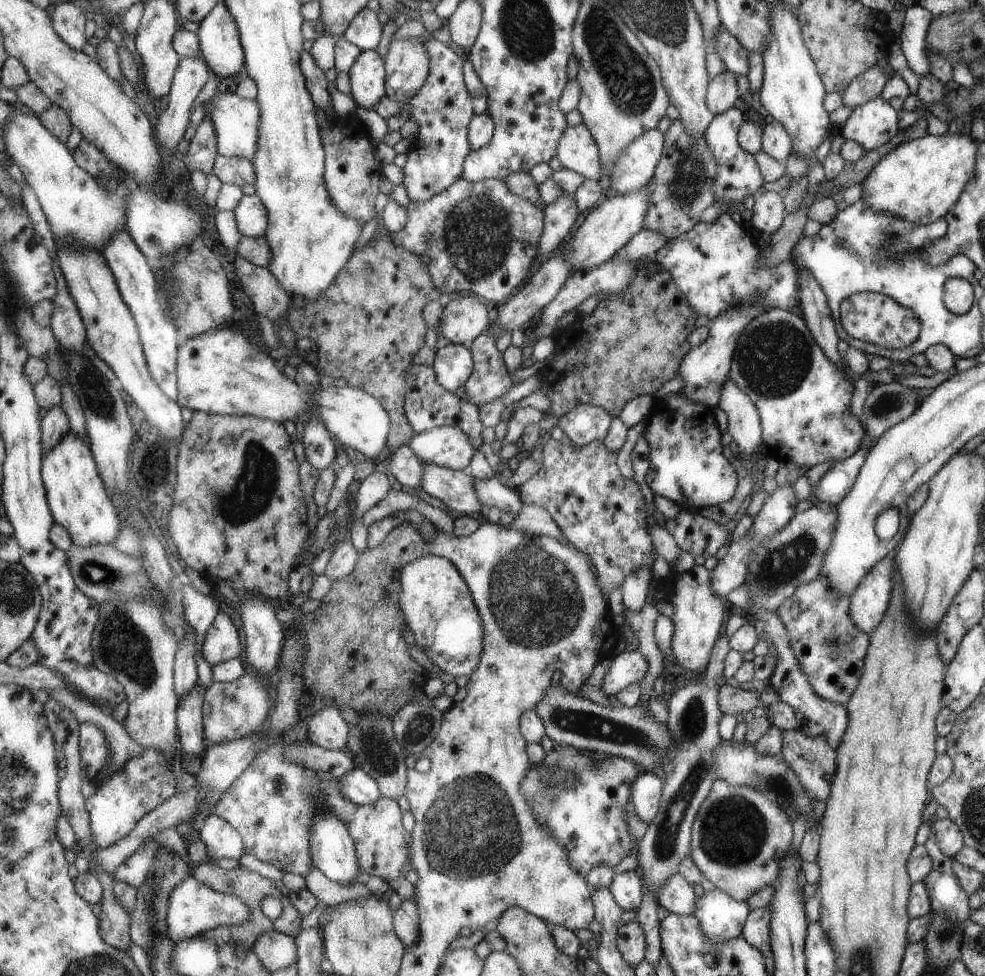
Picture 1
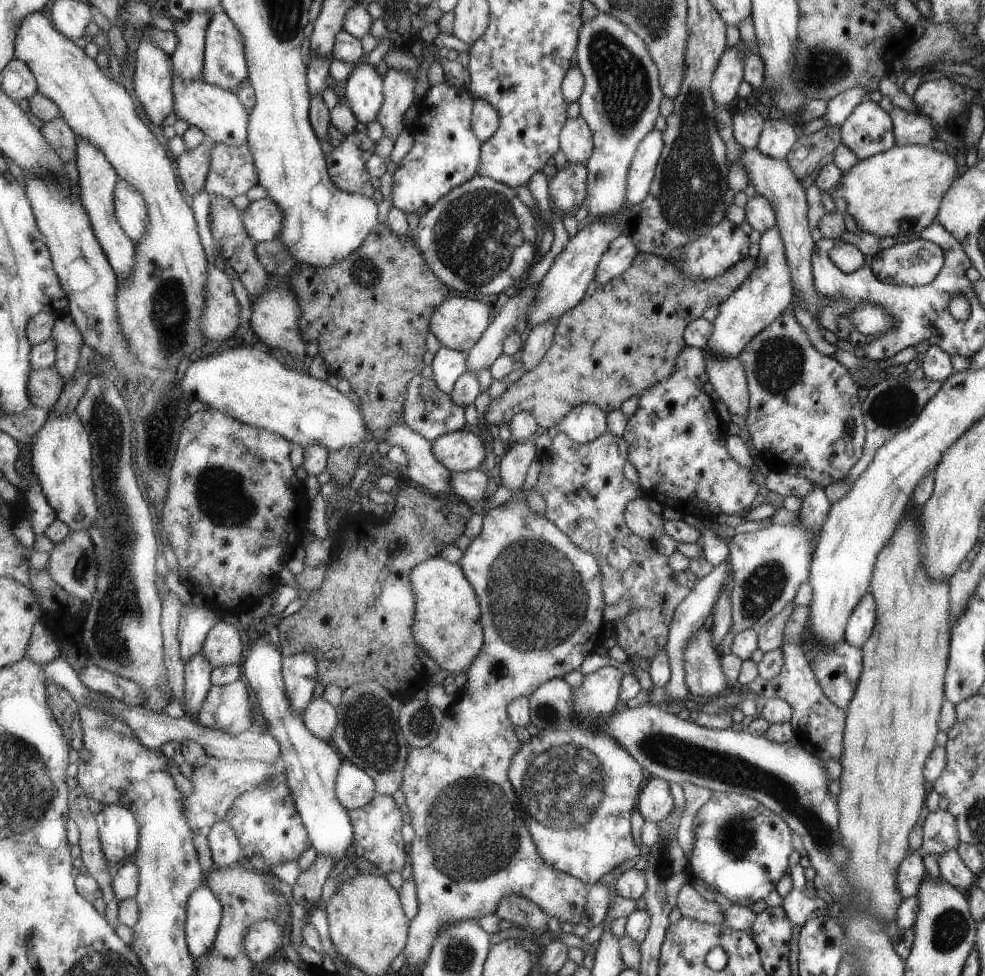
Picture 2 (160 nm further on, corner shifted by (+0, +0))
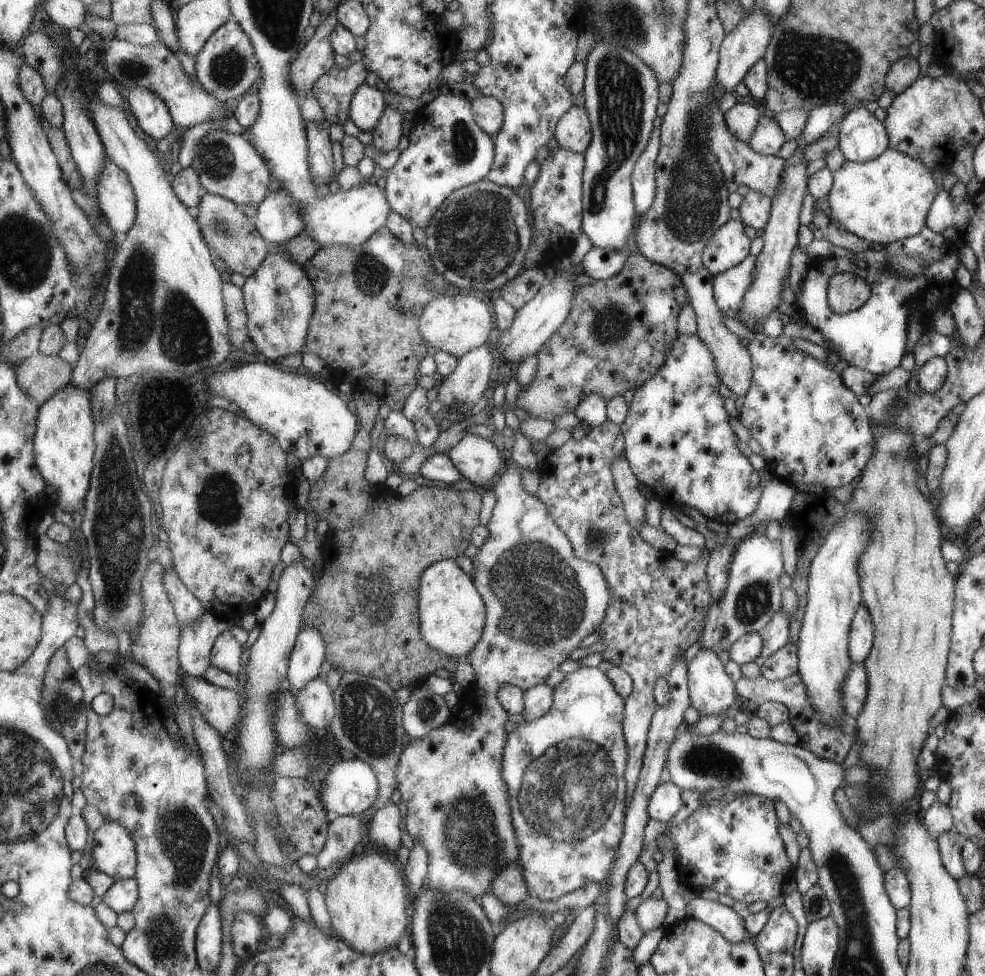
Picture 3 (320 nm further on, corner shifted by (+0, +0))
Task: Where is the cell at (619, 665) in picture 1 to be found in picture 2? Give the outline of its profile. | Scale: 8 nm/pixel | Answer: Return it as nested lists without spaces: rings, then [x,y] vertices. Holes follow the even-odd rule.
[[[602,666],[594,672],[584,674],[581,684],[573,689],[572,706],[581,720],[578,726],[569,730],[540,730],[538,735],[533,735],[522,743],[521,750],[509,769],[541,858],[555,870],[567,873],[587,886],[597,883],[603,874],[621,865],[627,858],[632,860],[639,852],[631,840],[629,816],[635,806],[637,792],[642,787],[643,772],[639,768],[640,763],[603,728],[608,715],[616,712],[614,708],[619,699],[620,680],[623,676],[624,673],[613,666]]]

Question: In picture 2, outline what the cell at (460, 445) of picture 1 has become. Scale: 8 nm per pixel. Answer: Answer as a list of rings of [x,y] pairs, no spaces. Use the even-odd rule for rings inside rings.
[[[468,428],[451,431],[433,442],[433,452],[451,472],[474,471],[485,462],[489,443]]]

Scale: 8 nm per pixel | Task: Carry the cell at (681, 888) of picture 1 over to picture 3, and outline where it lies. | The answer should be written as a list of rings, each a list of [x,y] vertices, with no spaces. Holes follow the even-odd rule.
[[[697,897],[686,903],[686,916],[697,919],[719,931],[732,943],[740,943],[749,938],[744,927],[744,918],[731,907]]]

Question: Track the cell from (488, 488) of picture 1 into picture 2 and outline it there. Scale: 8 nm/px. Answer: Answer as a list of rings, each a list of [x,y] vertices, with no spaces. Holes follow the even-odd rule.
[[[479,469],[452,472],[452,490],[455,497],[467,503],[481,504],[493,488],[492,480]]]

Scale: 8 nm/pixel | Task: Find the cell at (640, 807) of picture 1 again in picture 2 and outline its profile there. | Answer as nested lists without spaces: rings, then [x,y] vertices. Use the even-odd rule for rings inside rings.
[[[649,777],[649,782],[641,787],[641,792],[637,795],[637,810],[643,820],[659,823],[673,808],[669,782]]]

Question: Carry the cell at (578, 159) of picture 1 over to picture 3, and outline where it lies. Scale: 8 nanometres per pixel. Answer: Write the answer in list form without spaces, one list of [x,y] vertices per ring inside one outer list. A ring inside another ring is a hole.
[[[571,104],[559,121],[555,134],[559,146],[574,153],[583,153],[592,138],[591,120],[584,107]]]

